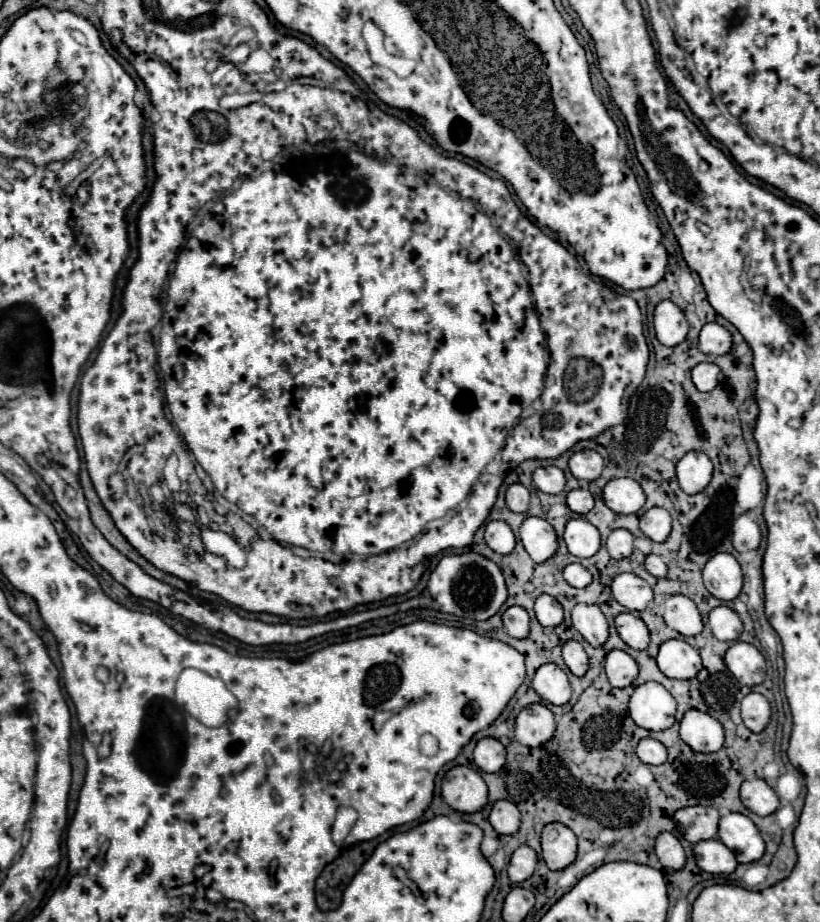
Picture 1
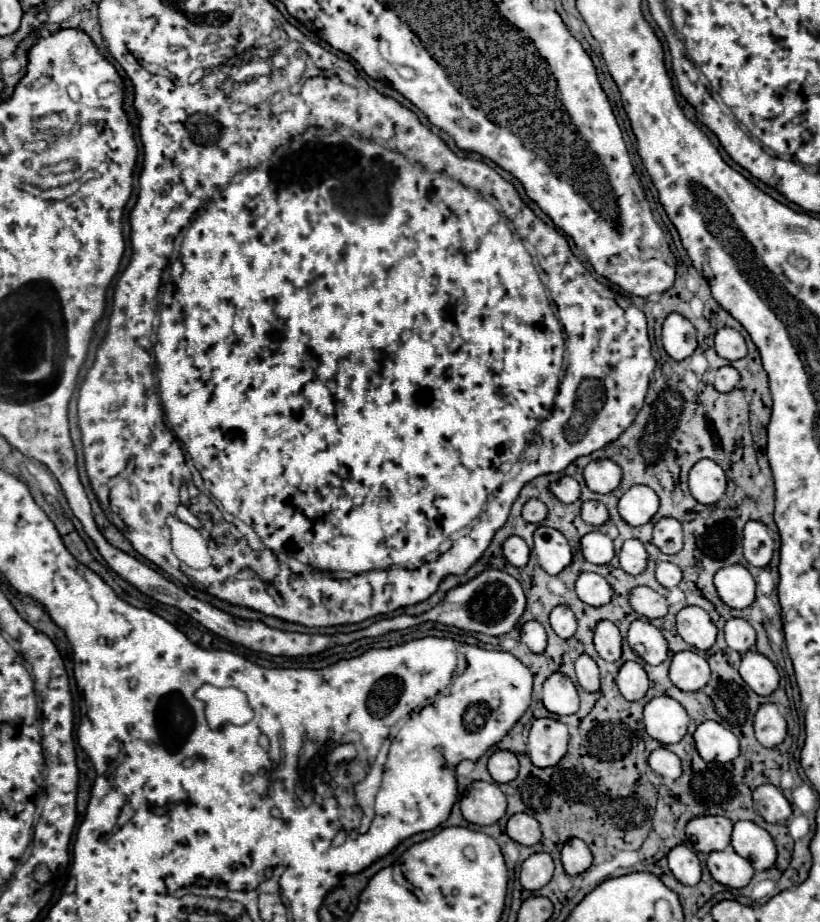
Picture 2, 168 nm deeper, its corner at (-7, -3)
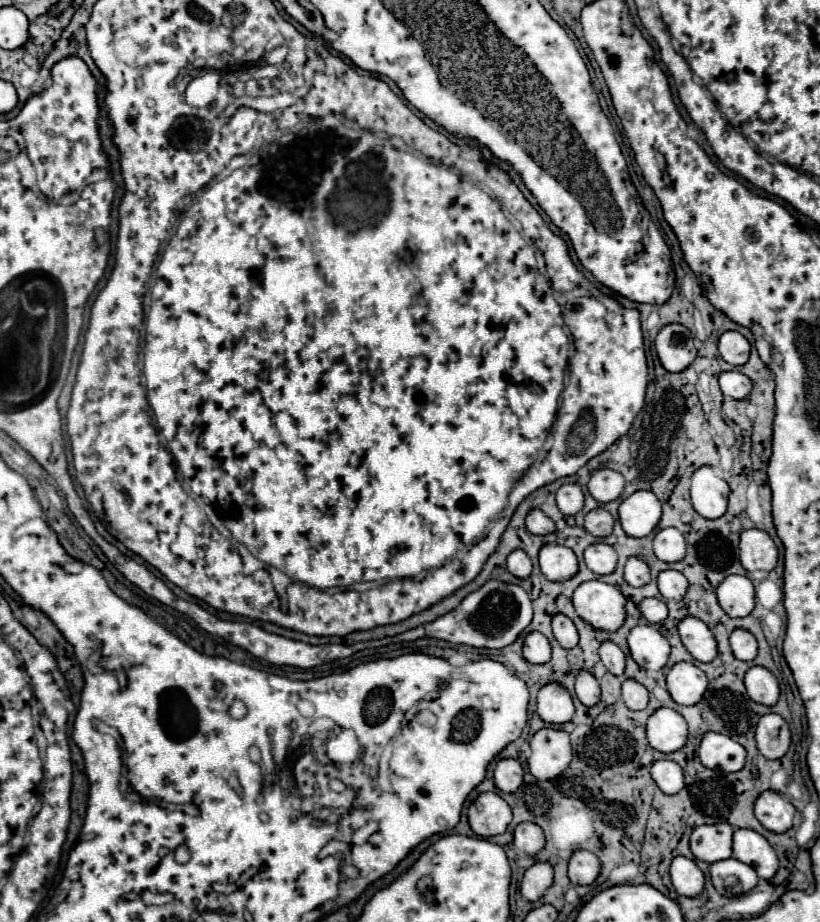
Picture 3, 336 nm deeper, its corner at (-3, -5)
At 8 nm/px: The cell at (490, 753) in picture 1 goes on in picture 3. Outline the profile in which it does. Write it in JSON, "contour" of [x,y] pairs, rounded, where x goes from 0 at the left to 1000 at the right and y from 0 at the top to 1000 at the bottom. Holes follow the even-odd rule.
{"contour":[[[610,823],[602,834],[602,849],[610,858],[627,860],[637,851],[637,830],[629,823]]]}

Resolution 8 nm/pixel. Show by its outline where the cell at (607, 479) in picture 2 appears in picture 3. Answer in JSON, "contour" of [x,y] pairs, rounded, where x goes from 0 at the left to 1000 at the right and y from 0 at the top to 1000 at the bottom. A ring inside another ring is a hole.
{"contour":[[[729,509],[720,515],[717,533],[729,546],[741,546],[756,539],[761,530],[761,517],[746,509]]]}

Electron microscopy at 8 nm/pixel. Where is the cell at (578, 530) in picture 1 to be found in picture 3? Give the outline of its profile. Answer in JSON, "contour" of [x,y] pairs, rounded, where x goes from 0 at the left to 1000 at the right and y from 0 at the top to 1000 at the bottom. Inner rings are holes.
{"contour":[[[722,589],[712,598],[712,608],[720,619],[741,624],[751,617],[751,598],[741,589]]]}

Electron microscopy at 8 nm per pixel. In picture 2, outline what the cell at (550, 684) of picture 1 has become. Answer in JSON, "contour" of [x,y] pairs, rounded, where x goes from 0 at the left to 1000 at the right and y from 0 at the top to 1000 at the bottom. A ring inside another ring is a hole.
{"contour":[[[676,730],[661,745],[661,762],[676,775],[700,775],[705,771],[705,749],[688,730]]]}

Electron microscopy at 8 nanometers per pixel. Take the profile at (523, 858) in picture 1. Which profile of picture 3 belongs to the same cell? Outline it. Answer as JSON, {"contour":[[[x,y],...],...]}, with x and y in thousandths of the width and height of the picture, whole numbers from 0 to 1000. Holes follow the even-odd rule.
{"contour":[[[656,934],[641,943],[639,953],[634,958],[634,969],[641,977],[656,977],[661,969],[673,960],[676,943],[668,934]]]}

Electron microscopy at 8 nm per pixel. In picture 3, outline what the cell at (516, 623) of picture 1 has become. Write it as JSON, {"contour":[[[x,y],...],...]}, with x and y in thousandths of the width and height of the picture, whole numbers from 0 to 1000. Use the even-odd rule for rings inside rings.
{"contour":[[[649,684],[639,693],[639,715],[644,719],[666,719],[671,715],[671,697],[656,684]]]}

